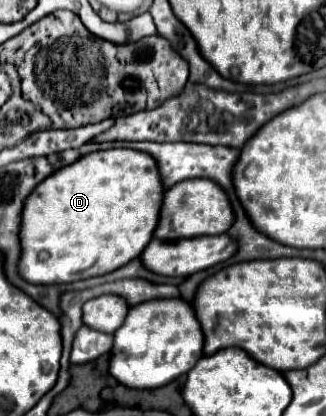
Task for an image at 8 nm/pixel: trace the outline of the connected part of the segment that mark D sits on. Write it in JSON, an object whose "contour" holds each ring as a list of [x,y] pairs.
{"contour":[[[107,149],[95,151],[73,165],[67,165],[41,181],[37,189],[27,197],[21,217],[21,261],[19,273],[29,283],[73,283],[97,275],[111,273],[129,261],[137,259],[153,239],[157,223],[161,219],[163,183],[159,177],[157,161],[143,151],[133,149]]]}

